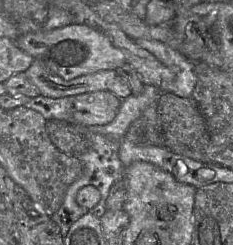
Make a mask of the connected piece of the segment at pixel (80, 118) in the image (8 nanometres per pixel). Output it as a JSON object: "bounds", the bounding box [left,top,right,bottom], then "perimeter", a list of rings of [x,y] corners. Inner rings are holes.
{"bounds":[72,91,121,128],"perimeter":[[[109,91],[77,95],[72,107],[72,123],[88,128],[107,125],[116,117],[121,102]]]}

